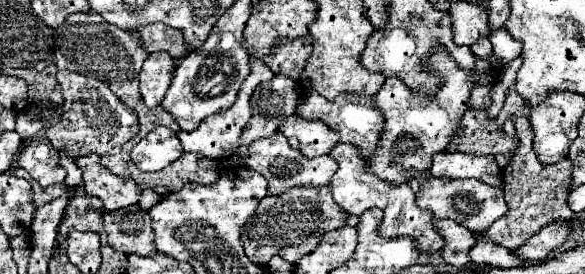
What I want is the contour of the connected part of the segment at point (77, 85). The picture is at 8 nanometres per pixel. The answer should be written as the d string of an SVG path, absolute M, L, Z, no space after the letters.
M59 70L57 80L65 98L63 114L59 116L59 122L55 120L45 132L55 150L68 154L73 160L91 152L102 156L113 146L121 146L137 134L139 122L135 110L113 96L107 84L95 78L85 78L71 70Z

